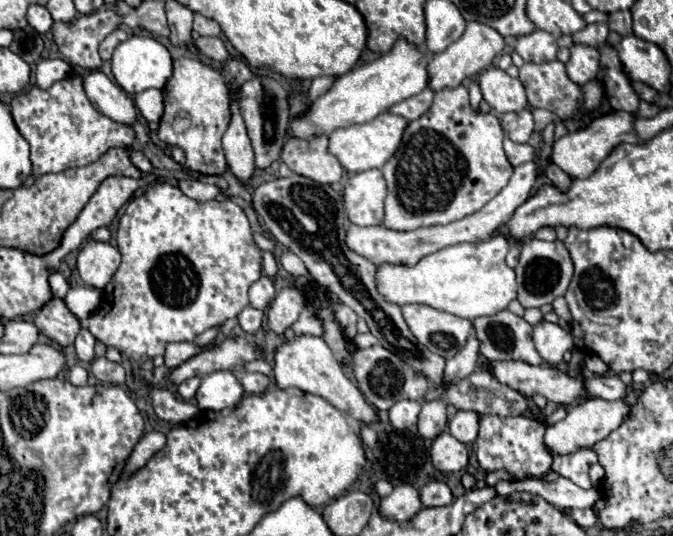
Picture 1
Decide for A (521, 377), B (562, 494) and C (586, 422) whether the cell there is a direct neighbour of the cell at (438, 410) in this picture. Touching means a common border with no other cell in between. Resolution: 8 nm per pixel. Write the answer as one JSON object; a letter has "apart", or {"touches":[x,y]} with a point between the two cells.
{"A":"apart","B":"apart","C":"apart"}

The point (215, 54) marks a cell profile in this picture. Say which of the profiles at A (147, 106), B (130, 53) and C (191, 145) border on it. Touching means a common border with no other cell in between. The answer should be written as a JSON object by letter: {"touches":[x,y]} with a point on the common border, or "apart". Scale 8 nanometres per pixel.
{"A":"apart","B":"apart","C":{"touches":[219,64]}}

